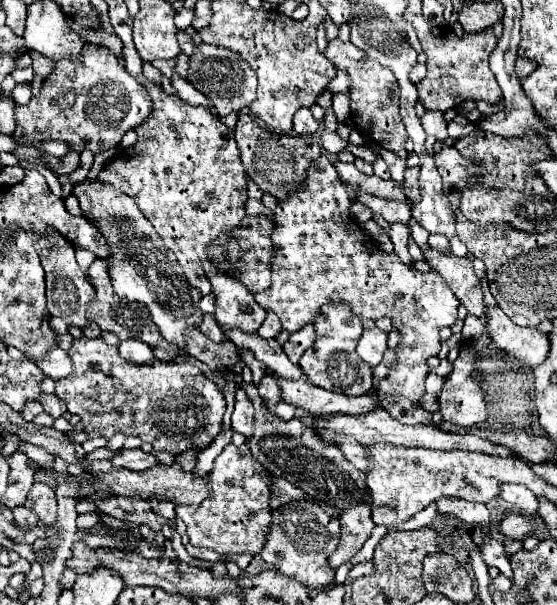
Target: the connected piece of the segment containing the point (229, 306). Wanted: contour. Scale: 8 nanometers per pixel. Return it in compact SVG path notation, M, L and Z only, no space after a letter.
M203 259L203 271L213 287L217 323L223 329L239 327L255 333L265 321L265 309L255 303L253 295L237 279L223 275L209 259Z

